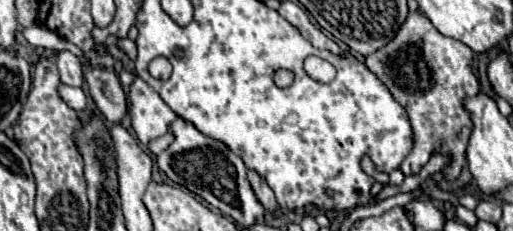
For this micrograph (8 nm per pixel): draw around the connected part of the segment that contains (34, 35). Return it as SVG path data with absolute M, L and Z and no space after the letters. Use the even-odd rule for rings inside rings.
M34 25L34 27L28 27L28 29L22 29L22 33L24 33L24 39L26 39L30 45L44 47L44 49L54 49L54 51L72 51L72 53L76 53L76 55L82 59L80 49L76 49L72 43L60 39L58 35L54 35L52 31L48 31L48 29L42 27L42 25Z

